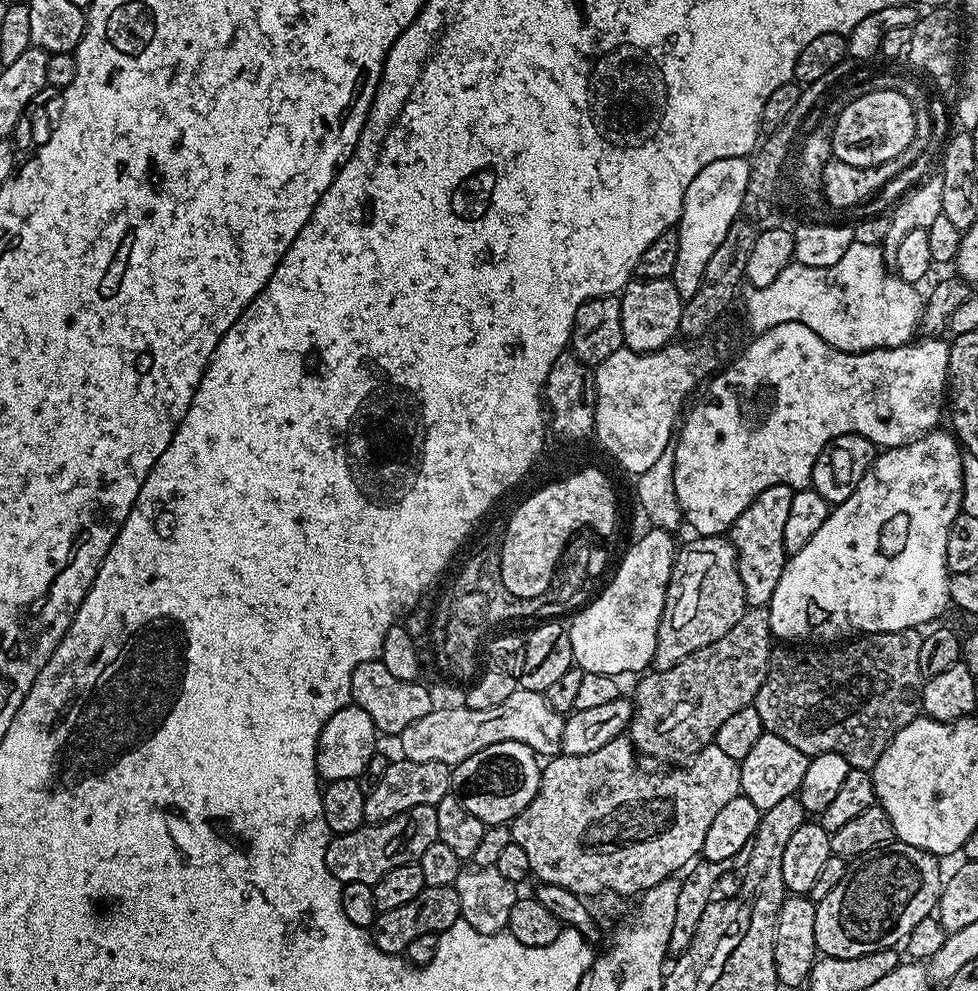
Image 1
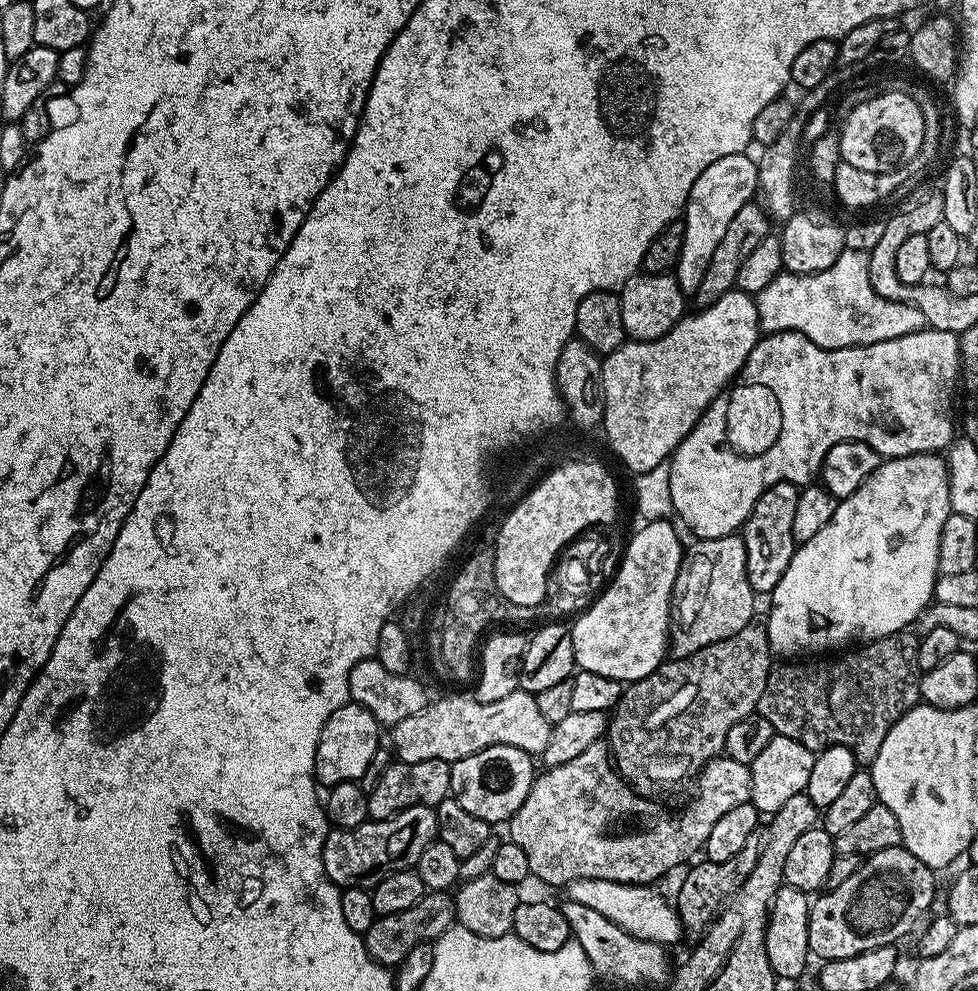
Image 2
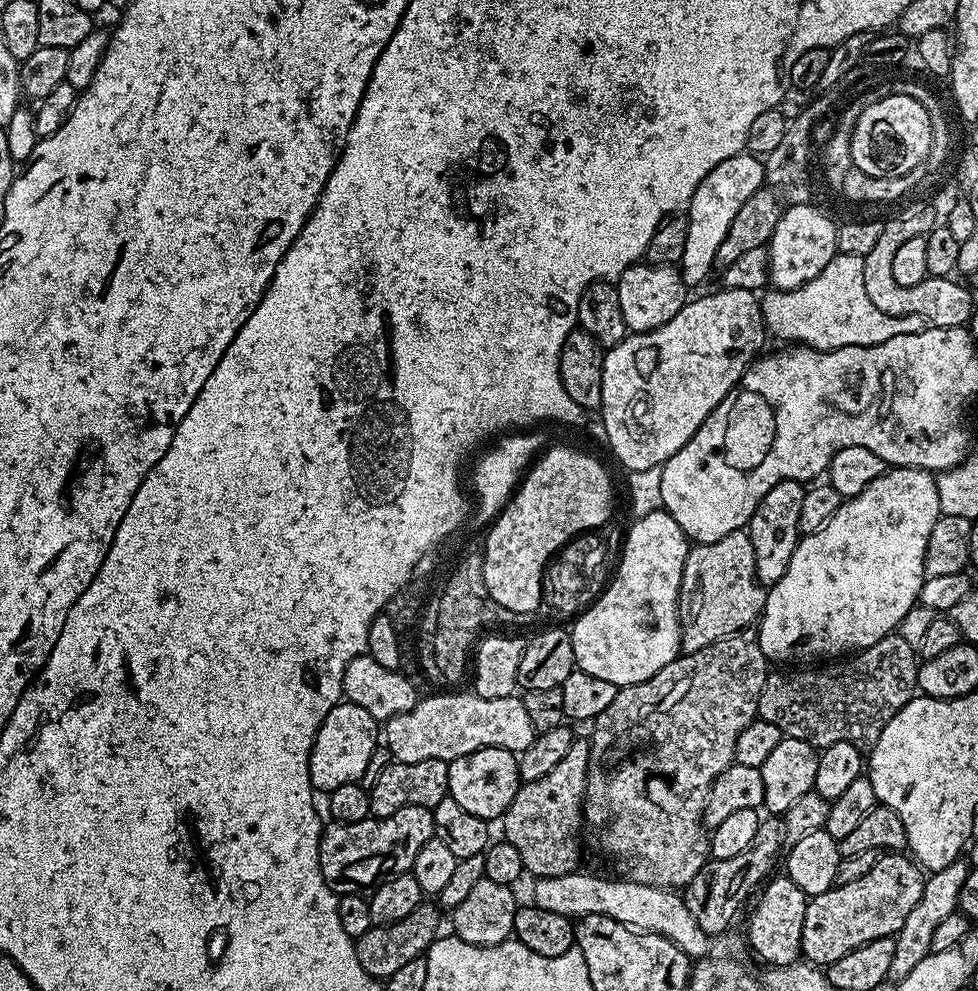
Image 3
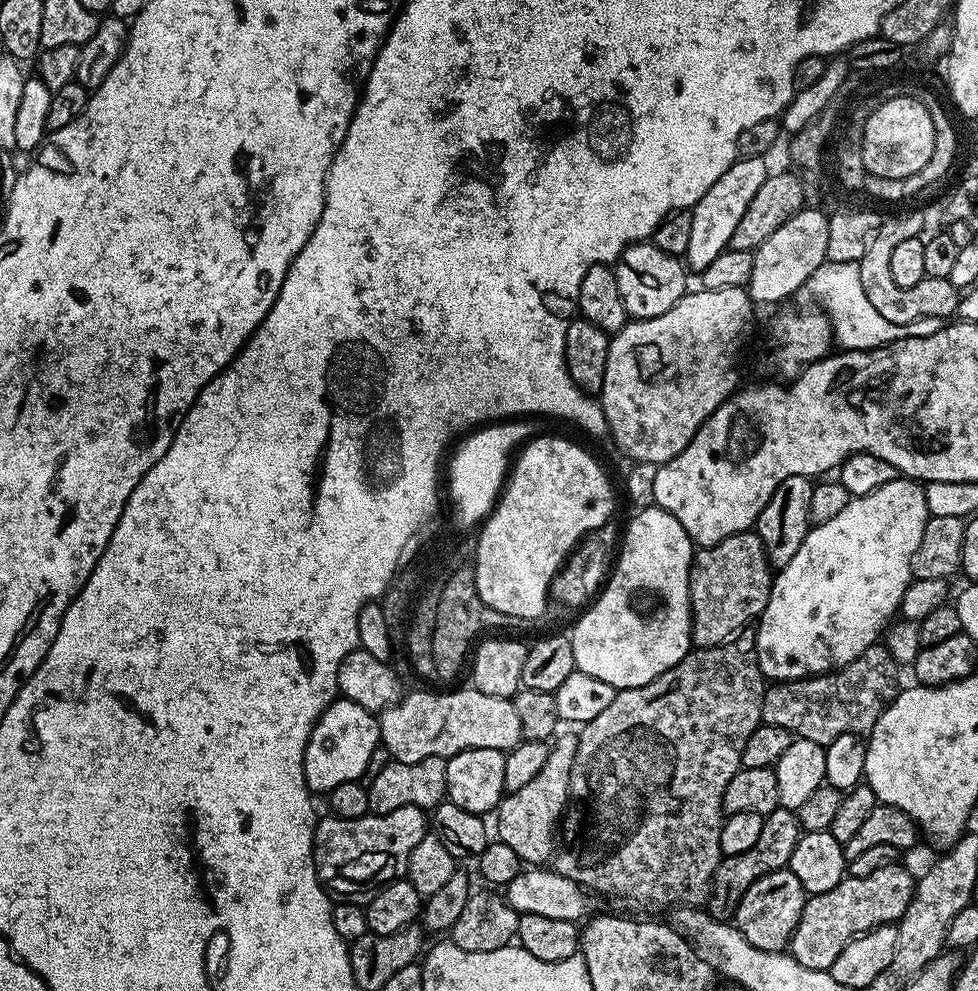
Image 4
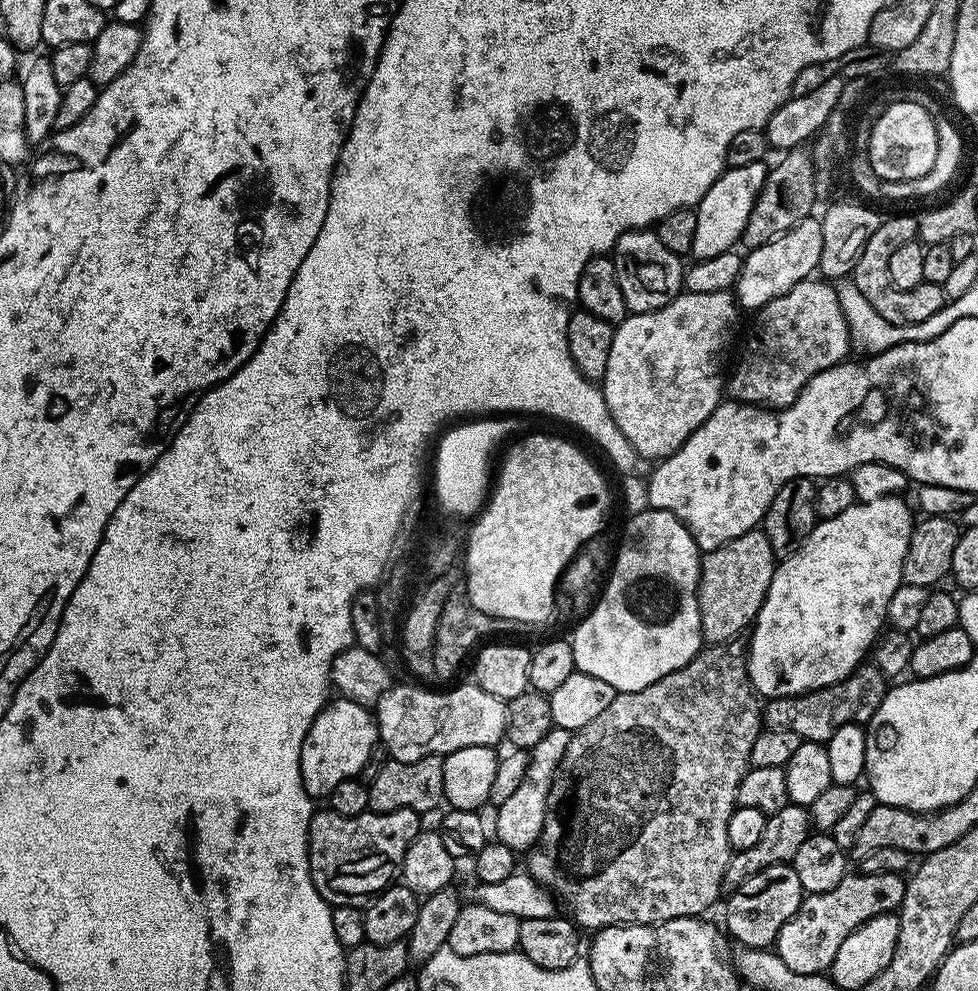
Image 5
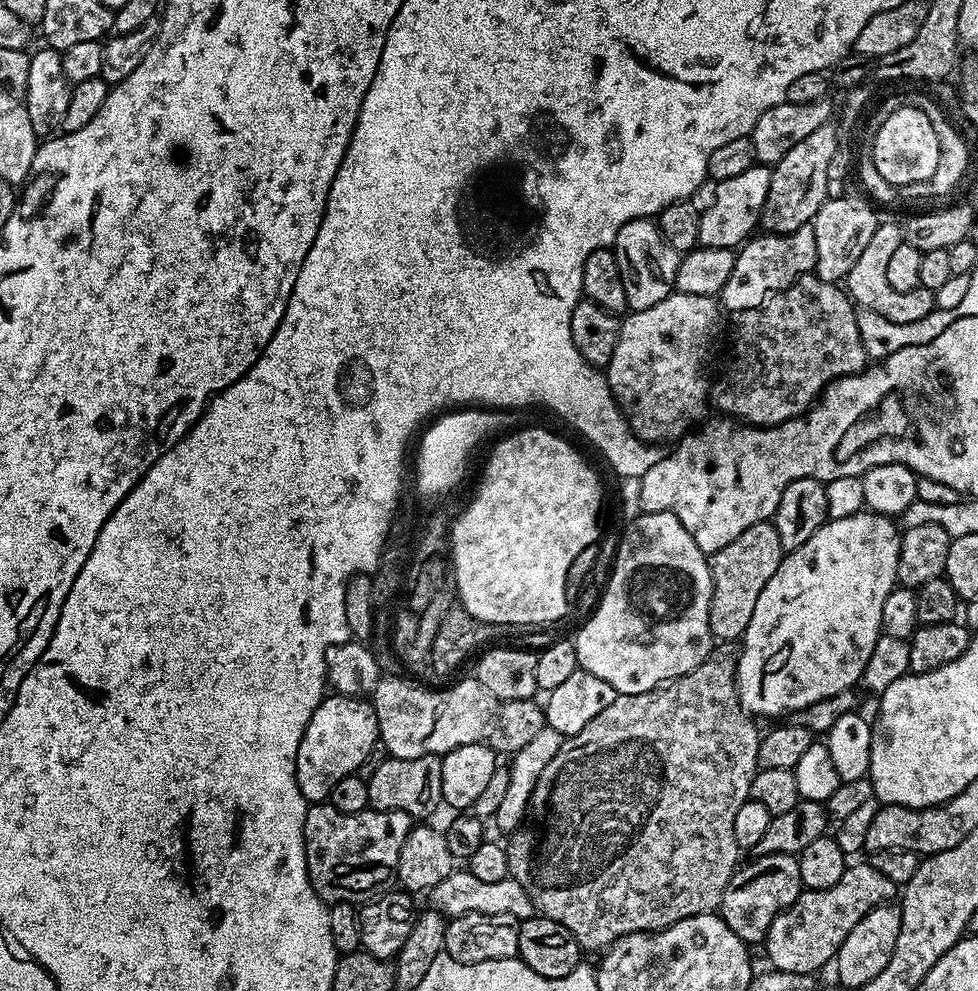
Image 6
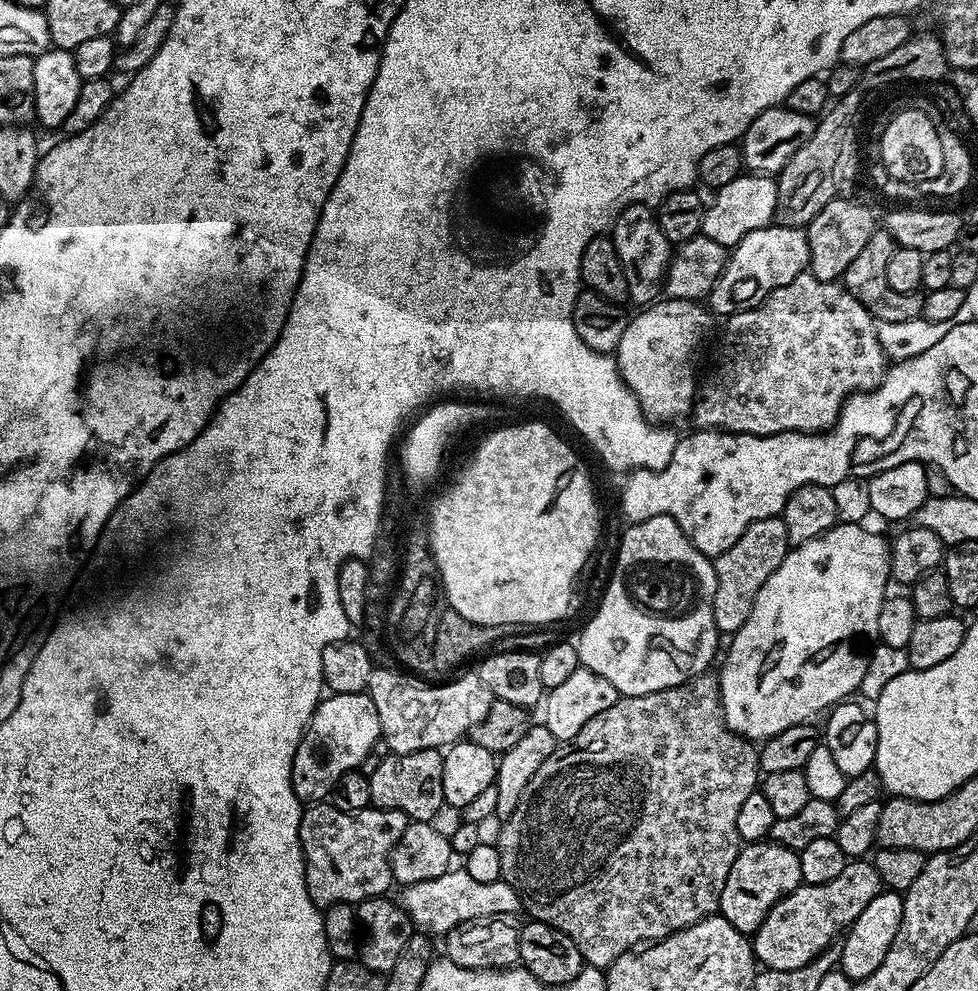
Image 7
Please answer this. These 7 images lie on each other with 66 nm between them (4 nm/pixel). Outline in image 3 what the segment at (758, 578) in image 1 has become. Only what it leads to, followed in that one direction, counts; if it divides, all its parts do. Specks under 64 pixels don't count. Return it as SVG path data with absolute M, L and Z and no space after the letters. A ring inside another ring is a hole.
M783 480L772 485L766 498L758 502L754 514L749 518L746 531L750 542L754 546L754 566L760 583L771 586L786 574L786 566L790 566L790 558L794 554L796 545L802 539L798 526L798 514L802 514L802 498L805 485L799 480Z

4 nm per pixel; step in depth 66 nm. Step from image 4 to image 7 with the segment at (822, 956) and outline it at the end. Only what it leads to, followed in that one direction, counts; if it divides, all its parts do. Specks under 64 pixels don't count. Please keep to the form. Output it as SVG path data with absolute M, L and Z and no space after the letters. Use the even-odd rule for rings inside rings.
M849 859L838 878L821 884L801 883L789 896L782 897L751 937L752 953L764 968L798 970L833 947L832 939L848 929L881 890L878 870L871 859Z

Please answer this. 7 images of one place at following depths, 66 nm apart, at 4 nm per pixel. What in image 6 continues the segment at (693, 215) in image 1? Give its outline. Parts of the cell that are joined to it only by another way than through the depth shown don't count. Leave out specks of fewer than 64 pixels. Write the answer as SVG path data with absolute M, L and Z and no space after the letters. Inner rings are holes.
M753 166L742 174L717 183L713 204L700 214L700 244L705 248L739 249L757 231L771 177L771 167Z

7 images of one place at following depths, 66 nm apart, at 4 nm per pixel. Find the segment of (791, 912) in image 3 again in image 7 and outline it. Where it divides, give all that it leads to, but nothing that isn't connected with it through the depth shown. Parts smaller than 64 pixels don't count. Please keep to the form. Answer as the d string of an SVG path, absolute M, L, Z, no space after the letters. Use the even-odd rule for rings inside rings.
M765 838L759 842L748 842L741 847L740 853L734 858L734 866L730 866L730 874L726 878L726 886L722 886L720 895L719 915L730 922L739 932L754 934L758 926L770 914L770 910L784 896L789 896L793 890L802 883L802 866L800 865L800 853L781 844L773 844L771 839Z

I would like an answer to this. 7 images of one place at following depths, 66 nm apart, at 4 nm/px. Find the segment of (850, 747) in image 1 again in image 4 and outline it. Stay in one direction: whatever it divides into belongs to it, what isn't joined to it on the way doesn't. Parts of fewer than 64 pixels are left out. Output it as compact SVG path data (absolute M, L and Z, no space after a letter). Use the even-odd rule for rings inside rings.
M883 646L868 648L854 662L807 680L785 680L764 689L760 718L763 723L782 726L793 737L827 745L842 734L863 737L871 732L898 691L896 659Z

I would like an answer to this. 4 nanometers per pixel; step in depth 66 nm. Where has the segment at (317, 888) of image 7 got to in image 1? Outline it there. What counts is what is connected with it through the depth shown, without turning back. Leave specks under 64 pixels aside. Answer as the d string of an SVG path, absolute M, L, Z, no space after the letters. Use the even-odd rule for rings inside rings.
M436 805L414 806L410 810L406 810L402 814L398 814L381 824L365 823L364 827L354 830L350 834L333 835L328 841L326 866L330 870L330 874L334 874L334 878L340 881L341 884L366 882L371 885L374 882L378 882L378 878L382 878L382 874L387 874L389 870L394 870L394 866L406 866L407 864L419 862L422 858L422 853L435 840L438 840Z

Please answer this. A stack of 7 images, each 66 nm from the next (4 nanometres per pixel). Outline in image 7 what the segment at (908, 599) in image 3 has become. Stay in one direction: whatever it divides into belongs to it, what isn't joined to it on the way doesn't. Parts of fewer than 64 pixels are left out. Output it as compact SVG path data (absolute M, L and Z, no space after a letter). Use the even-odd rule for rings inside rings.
M836 523L830 530L823 532L818 538L810 538L810 542L789 547L786 558L782 558L782 566L766 578L762 590L758 590L758 598L754 598L754 610L750 618L742 626L742 630L731 633L732 645L728 648L728 653L724 656L724 665L718 671L720 681L720 701L724 707L724 717L728 727L746 740L753 742L763 742L774 734L782 734L782 730L787 730L790 726L807 724L820 711L831 709L833 706L847 701L851 692L855 693L862 682L862 674L866 674L868 665L868 655L872 653L874 645L878 640L878 610L882 610L886 599L884 587L890 584L892 571L890 570L890 544L887 539L883 540L876 532L864 528L863 523L841 524Z

